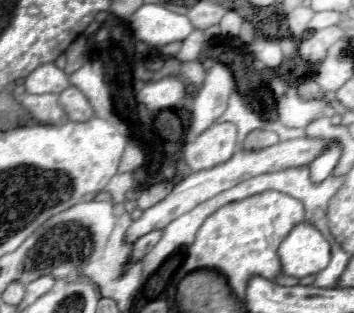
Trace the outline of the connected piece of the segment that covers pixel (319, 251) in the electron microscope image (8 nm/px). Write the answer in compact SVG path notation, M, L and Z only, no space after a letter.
M300 223L280 243L278 257L284 275L302 279L316 275L330 263L330 243L314 225Z

